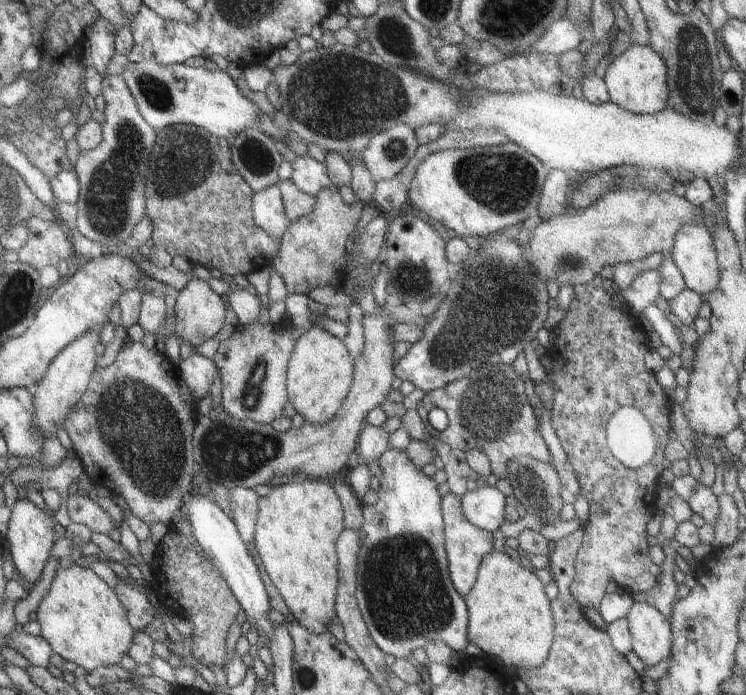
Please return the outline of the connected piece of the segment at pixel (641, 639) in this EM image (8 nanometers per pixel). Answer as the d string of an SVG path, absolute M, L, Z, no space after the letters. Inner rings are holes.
M635 602L625 614L631 634L632 651L645 664L656 666L671 657L671 622L649 603Z

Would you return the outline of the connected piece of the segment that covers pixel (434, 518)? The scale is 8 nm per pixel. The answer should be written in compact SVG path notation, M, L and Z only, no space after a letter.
M388 447L377 460L382 469L382 475L376 479L382 484L378 490L378 502L374 505L362 505L364 524L358 529L361 538L361 549L357 556L357 589L355 590L355 597L358 608L362 613L364 622L368 627L371 639L379 646L383 653L392 654L392 656L400 658L411 658L412 651L416 648L422 648L425 644L431 641L442 641L447 644L453 651L466 651L469 643L467 635L467 628L469 623L469 616L467 611L467 604L464 597L455 589L451 576L449 575L449 568L447 567L447 554L445 549L445 524L443 514L441 511L441 496L438 494L438 484L432 477L427 477L421 472L421 469L415 465L404 451L398 449L391 449Z

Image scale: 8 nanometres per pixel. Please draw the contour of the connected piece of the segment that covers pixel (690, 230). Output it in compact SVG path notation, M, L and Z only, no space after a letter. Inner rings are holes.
M685 224L675 234L675 243L670 251L690 290L705 297L715 290L721 270L713 238L706 226Z

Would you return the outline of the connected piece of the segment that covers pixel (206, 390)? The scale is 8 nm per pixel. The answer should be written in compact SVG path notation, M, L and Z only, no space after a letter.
M194 354L180 363L184 380L192 388L198 402L212 394L212 386L220 374L216 359L209 359L202 354Z

